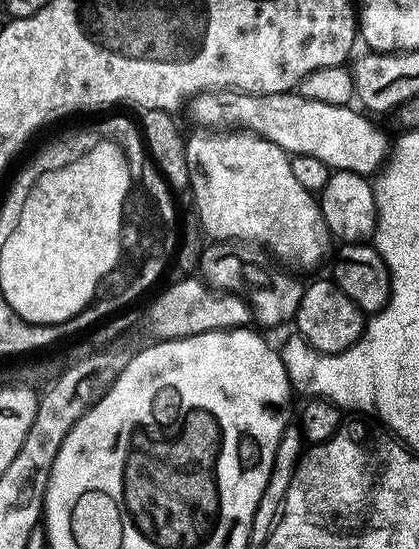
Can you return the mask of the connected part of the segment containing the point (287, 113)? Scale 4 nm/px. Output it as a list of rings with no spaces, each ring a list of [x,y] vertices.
[[[203,91],[192,100],[194,115],[202,123],[224,125],[227,128],[247,129],[262,139],[272,141],[280,150],[290,155],[307,155],[320,157],[334,171],[351,171],[357,175],[373,176],[379,170],[378,166],[385,164],[386,135],[374,123],[365,119],[367,116],[361,110],[353,111],[353,106],[324,105],[324,101],[308,101],[303,95],[287,93],[284,95],[249,95],[243,91]]]

